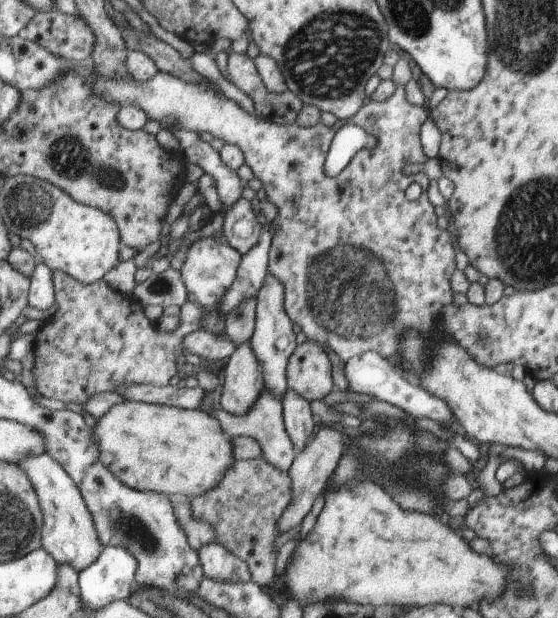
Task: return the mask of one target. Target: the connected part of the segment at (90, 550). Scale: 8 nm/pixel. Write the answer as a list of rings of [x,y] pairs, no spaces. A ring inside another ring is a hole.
[[[49,453],[29,456],[19,465],[32,479],[45,512],[45,529],[42,531],[44,548],[59,564],[68,564],[77,572],[93,565],[99,559],[103,546],[96,534],[95,521],[67,469]]]

